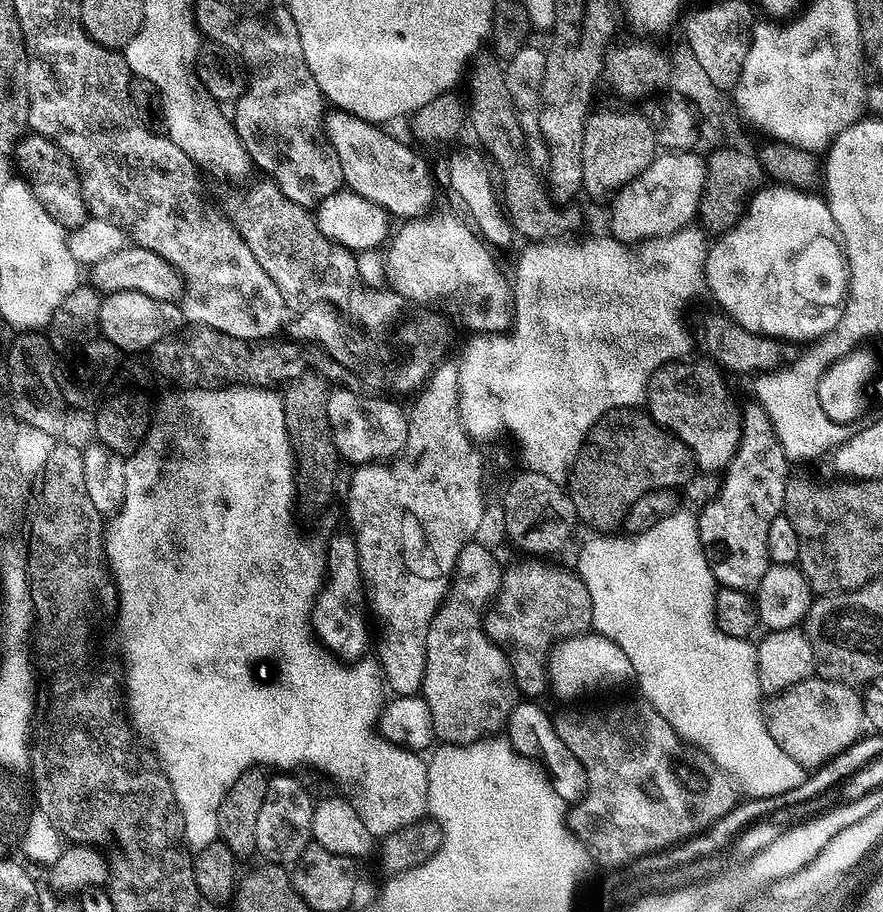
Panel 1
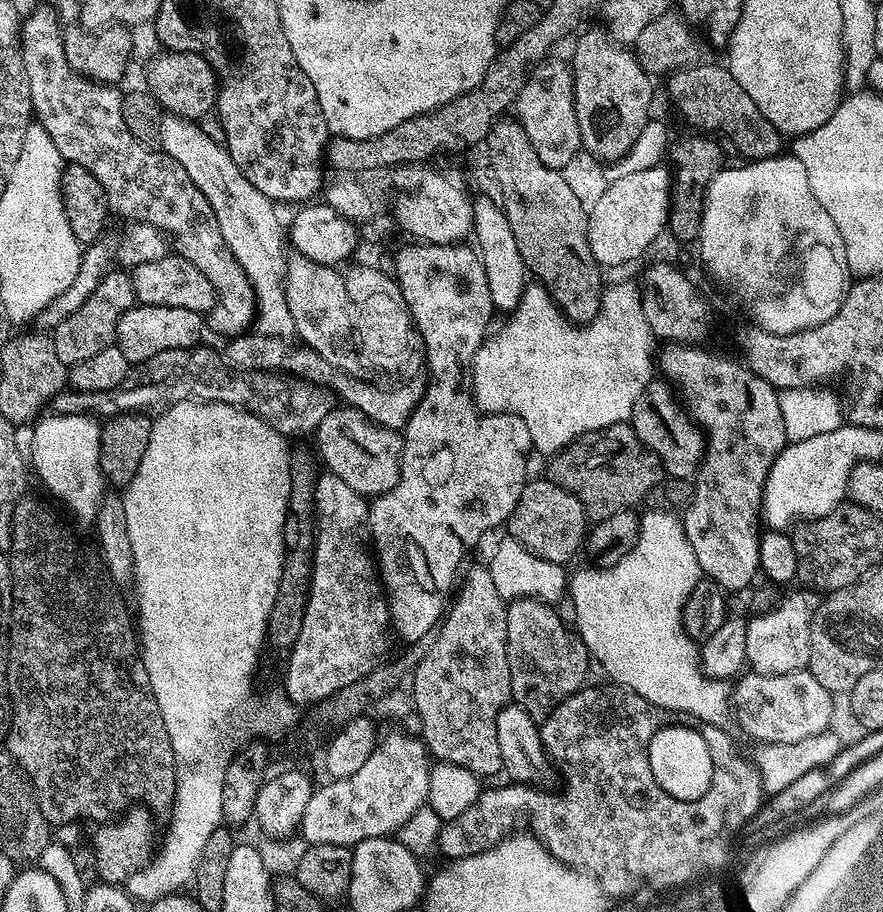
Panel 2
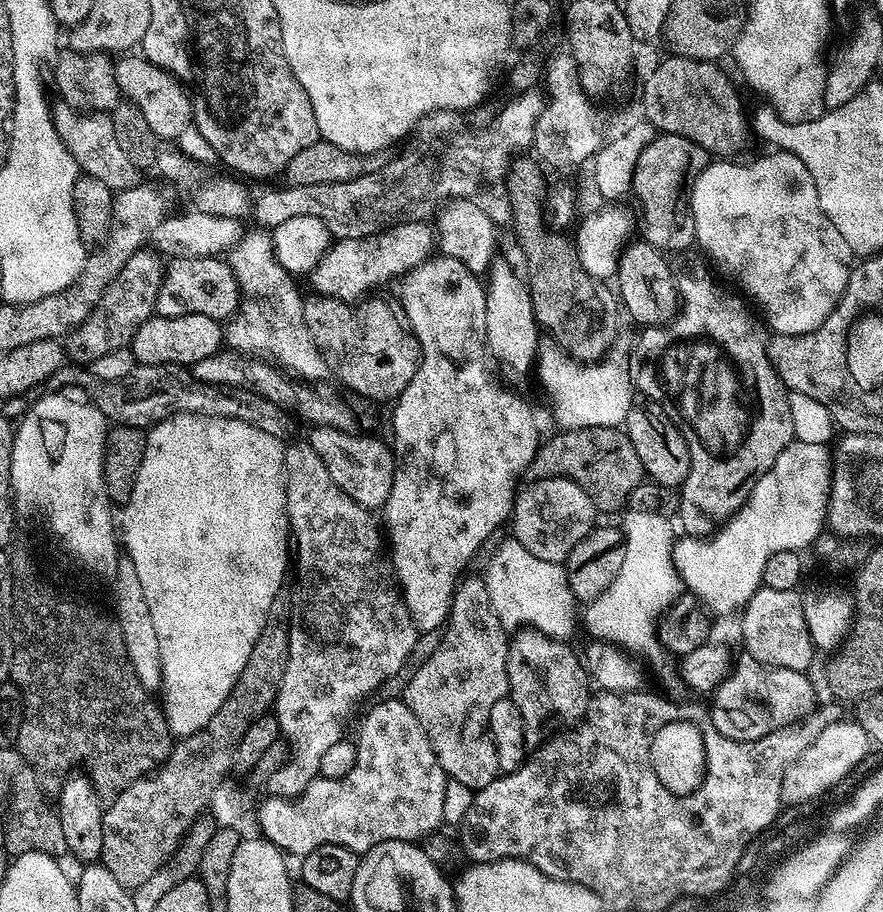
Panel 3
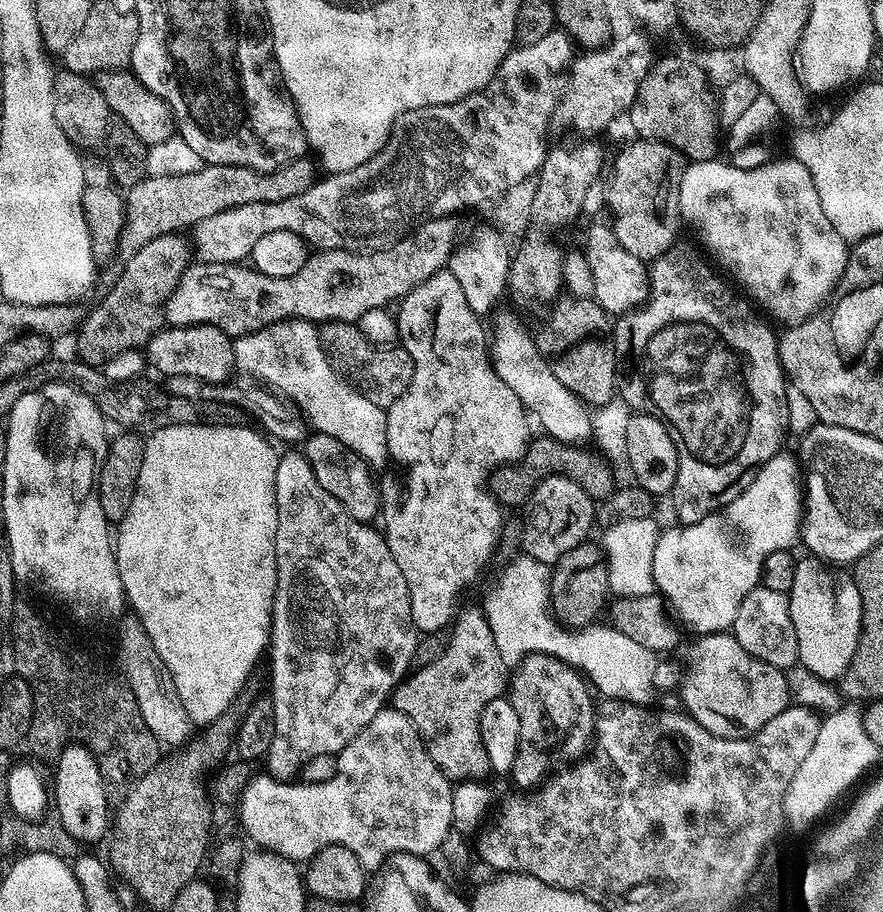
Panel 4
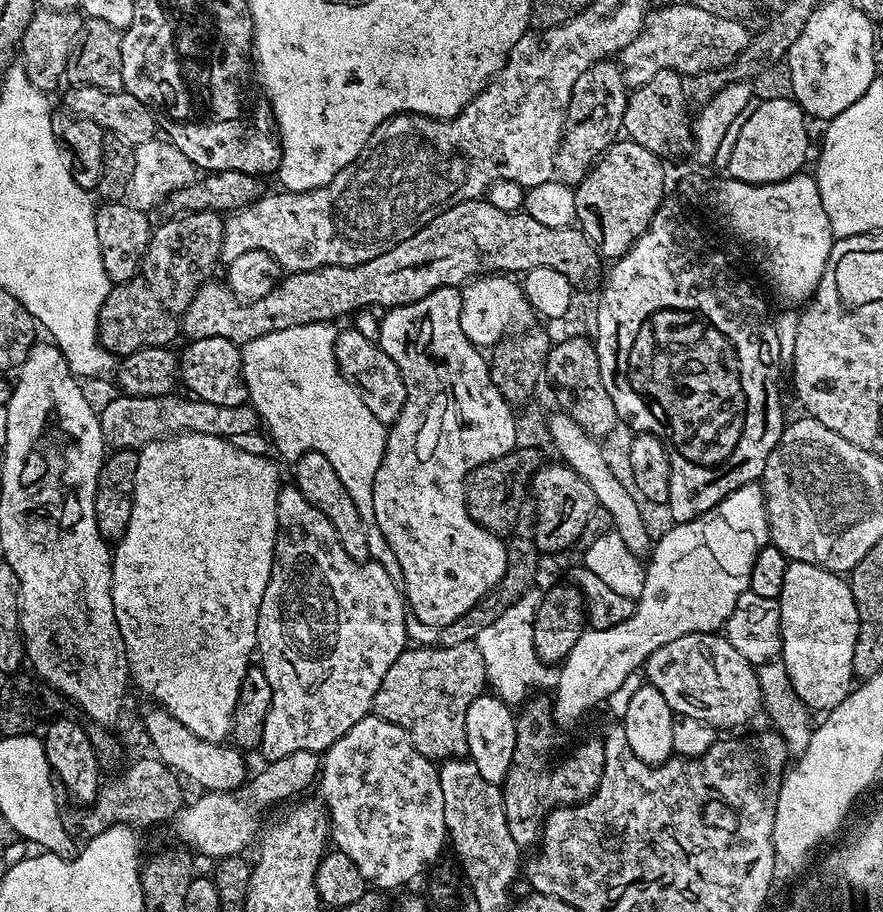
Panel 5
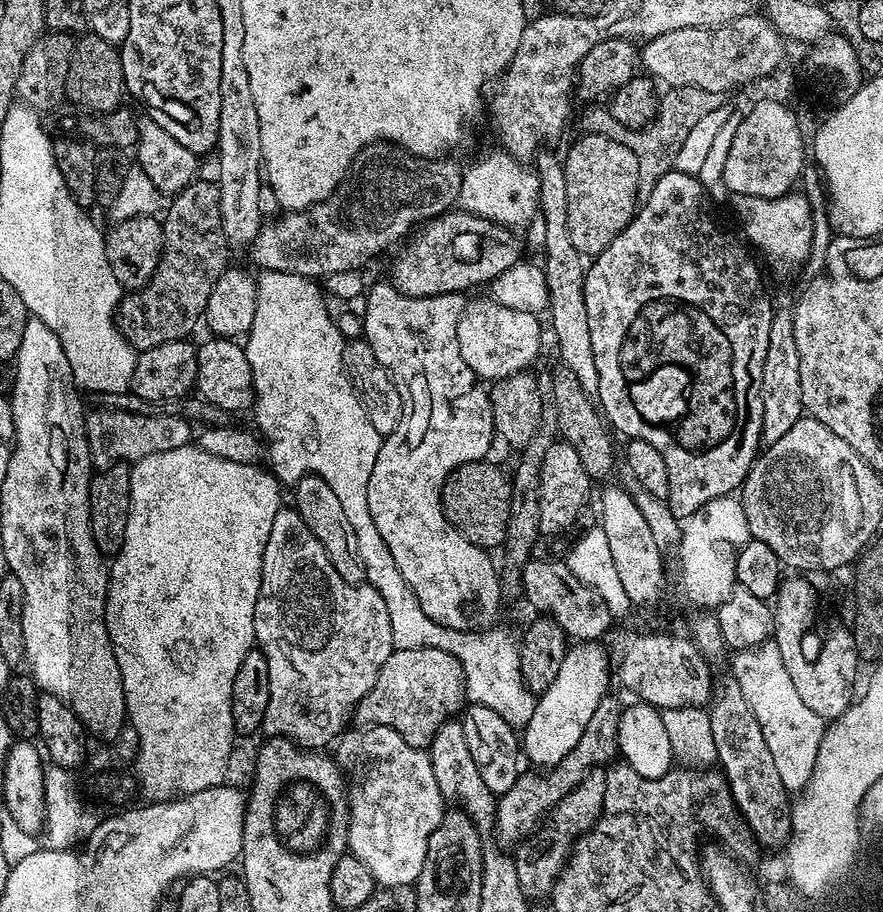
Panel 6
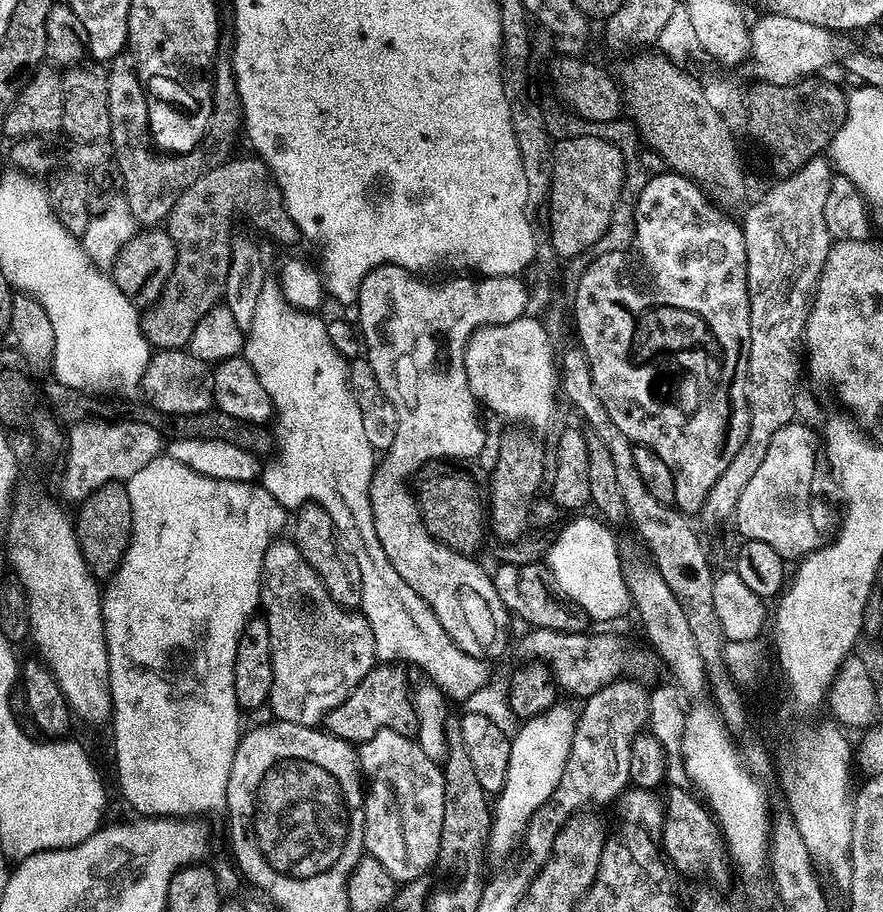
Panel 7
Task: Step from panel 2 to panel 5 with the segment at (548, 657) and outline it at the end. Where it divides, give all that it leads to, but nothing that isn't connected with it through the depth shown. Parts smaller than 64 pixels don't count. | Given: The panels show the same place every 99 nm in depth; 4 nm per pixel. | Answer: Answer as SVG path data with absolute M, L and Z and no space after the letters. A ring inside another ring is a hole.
M529 699L516 716L514 758L502 785L506 823L521 850L528 850L531 844L533 847L539 841L544 817L552 809L582 804L590 799L596 793L604 769L604 742L600 738L578 745L553 772L548 769L548 755L556 740L558 724L553 717L553 705L547 699L536 699Z

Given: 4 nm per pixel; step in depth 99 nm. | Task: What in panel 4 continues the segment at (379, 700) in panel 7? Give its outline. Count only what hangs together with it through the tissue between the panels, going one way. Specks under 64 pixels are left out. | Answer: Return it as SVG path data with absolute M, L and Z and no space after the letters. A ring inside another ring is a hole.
M468 608L463 612L464 609L451 625L450 646L446 646L446 650L442 650L442 654L434 658L434 662L416 668L411 675L401 680L390 697L391 707L410 718L422 738L424 749L428 751L430 758L434 758L438 770L442 770L442 774L453 782L483 781L486 777L484 775L489 775L489 759L486 758L486 750L480 741L480 715L486 702L501 699L503 692L500 691L503 688L505 691L506 688L506 665L502 662L500 651L494 642L487 615L476 608Z

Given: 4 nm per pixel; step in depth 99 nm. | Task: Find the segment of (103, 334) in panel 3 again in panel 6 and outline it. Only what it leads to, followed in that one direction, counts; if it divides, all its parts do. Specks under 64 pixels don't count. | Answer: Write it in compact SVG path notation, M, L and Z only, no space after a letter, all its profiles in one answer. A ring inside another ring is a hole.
M203 178L186 185L182 191L171 197L172 205L162 216L164 229L164 252L156 267L156 273L148 280L148 285L121 295L120 304L116 308L116 328L126 338L126 342L134 349L143 350L150 346L162 346L162 342L187 340L193 334L196 323L201 323L208 305L210 294L214 290L214 282L229 267L229 245L222 230L222 210L220 209L220 189Z

